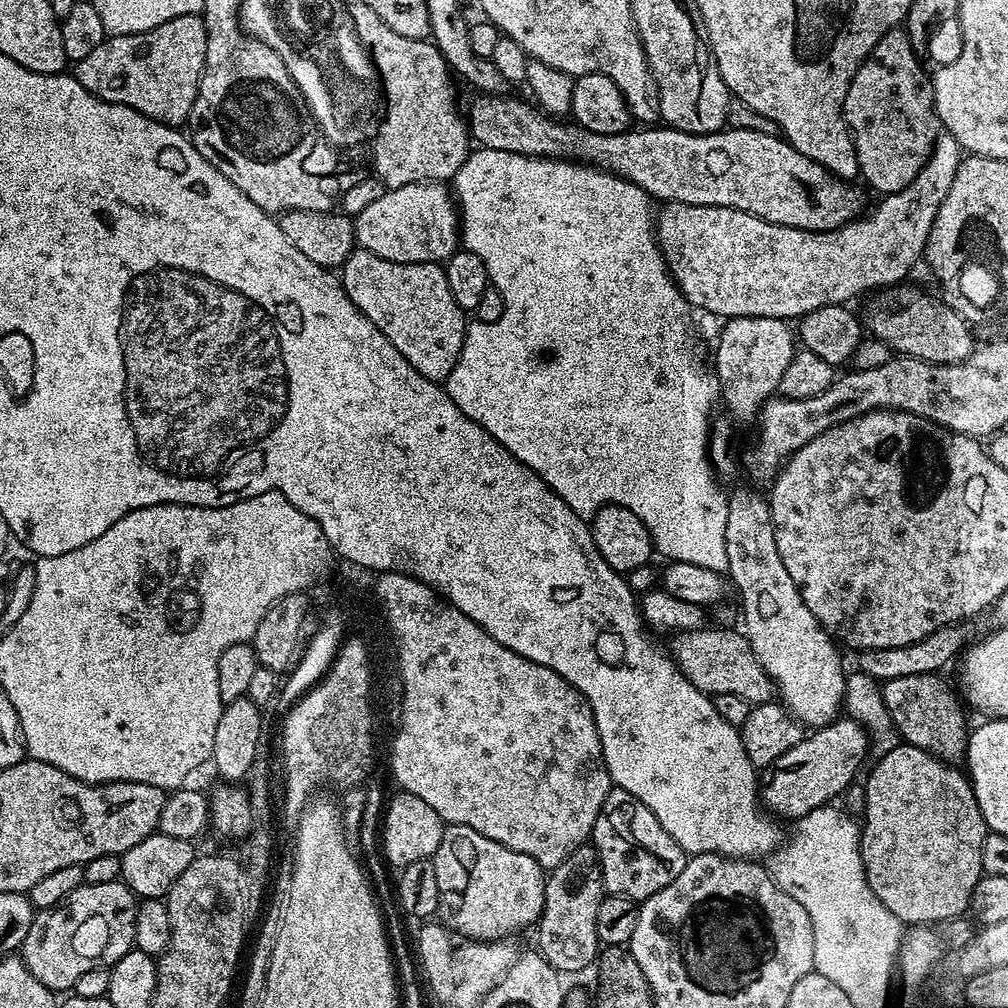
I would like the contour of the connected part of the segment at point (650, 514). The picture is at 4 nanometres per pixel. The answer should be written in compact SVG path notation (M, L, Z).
M476 150L468 155L466 162L456 171L454 177L454 200L458 205L459 231L462 233L462 244L467 251L478 254L482 258L482 266L486 266L488 279L491 287L496 288L504 299L504 313L498 322L482 324L472 322L464 329L464 345L460 351L461 356L456 363L456 370L449 374L446 381L446 391L449 398L456 403L458 410L466 414L466 418L479 420L483 428L487 428L489 434L495 436L496 441L504 446L514 458L518 458L527 468L533 469L535 475L543 478L550 485L552 491L558 492L563 500L567 500L571 508L576 509L578 515L591 518L595 516L596 509L609 503L615 502L623 508L631 508L638 518L646 526L646 530L652 539L652 547L657 553L668 556L669 561L681 560L690 562L694 566L706 566L706 570L712 570L721 574L727 573L728 559L726 558L726 514L728 513L728 496L720 493L720 488L716 485L717 477L714 475L714 465L711 459L706 458L706 424L704 420L711 421L712 416L712 395L715 397L718 392L718 384L711 371L704 372L700 364L696 364L696 344L692 341L692 314L688 300L680 292L680 287L672 279L672 274L668 270L668 263L664 261L664 254L660 250L660 241L656 238L654 227L654 207L653 201L638 186L634 186L628 180L614 175L613 172L603 170L584 170L588 172L492 172L493 153L487 150Z

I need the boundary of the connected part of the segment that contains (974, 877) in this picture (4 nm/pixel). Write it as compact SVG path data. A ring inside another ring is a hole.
M900 743L894 750L890 750L885 756L875 761L868 780L864 784L864 810L862 813L862 827L860 829L860 850L862 862L865 866L865 874L870 884L870 890L881 899L882 905L897 916L904 926L918 924L943 925L949 920L963 917L969 911L974 886L978 886L982 875L982 842L988 836L989 830L982 818L982 810L978 810L978 802L974 798L972 781L968 779L959 767L951 763L931 756L924 748L915 748L913 744Z

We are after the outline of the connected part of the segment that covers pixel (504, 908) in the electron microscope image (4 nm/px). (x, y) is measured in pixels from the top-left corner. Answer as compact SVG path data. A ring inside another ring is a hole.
M448 824L431 862L434 874L438 874L438 920L452 932L468 936L471 940L503 940L511 937L511 932L539 921L544 909L546 872L538 866L538 862L534 862L534 858L530 858L530 854L518 854L518 850L510 850L486 838L478 834L478 830L470 830L470 826Z

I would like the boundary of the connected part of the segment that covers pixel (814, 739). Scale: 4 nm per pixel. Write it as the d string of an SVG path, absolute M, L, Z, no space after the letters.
M837 718L813 732L816 732L813 736L805 735L798 746L786 750L786 754L777 758L775 766L759 777L759 799L773 817L785 816L788 822L795 822L816 807L831 805L835 796L843 797L847 793L857 779L856 771L863 766L864 759L869 759L868 733L857 720Z

